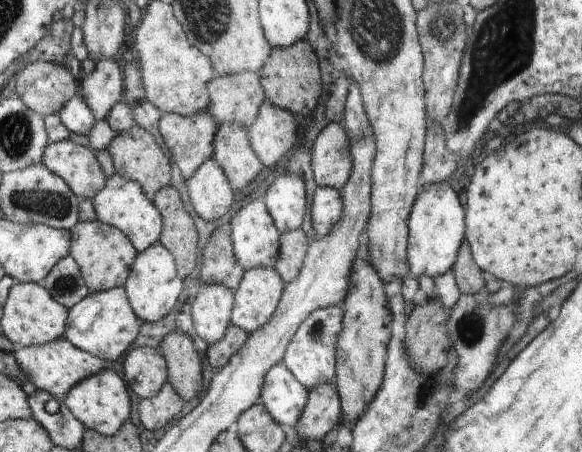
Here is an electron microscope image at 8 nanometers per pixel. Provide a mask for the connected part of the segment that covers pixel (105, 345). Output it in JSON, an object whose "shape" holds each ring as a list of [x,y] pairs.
{"shape":[[[122,286],[104,291],[90,292],[79,303],[68,309],[64,338],[81,351],[113,364],[139,335],[141,321],[129,305],[126,291]]]}

